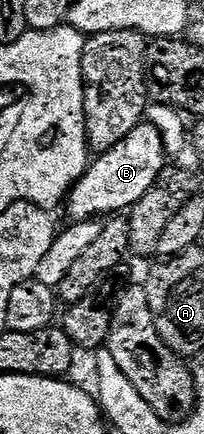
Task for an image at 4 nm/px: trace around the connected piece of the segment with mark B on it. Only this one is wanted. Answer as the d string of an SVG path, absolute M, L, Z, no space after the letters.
M147 122L138 124L136 130L132 130L132 134L128 134L128 138L124 138L124 142L116 142L116 146L112 146L112 150L101 153L95 160L98 161L95 164L93 161L87 167L84 175L74 183L64 201L64 209L66 208L67 214L71 216L69 218L71 221L98 220L109 217L111 214L125 213L133 208L136 202L140 202L140 198L144 198L144 194L148 194L148 190L152 190L152 186L158 181L160 174L168 167L168 155L161 134L156 126Z

